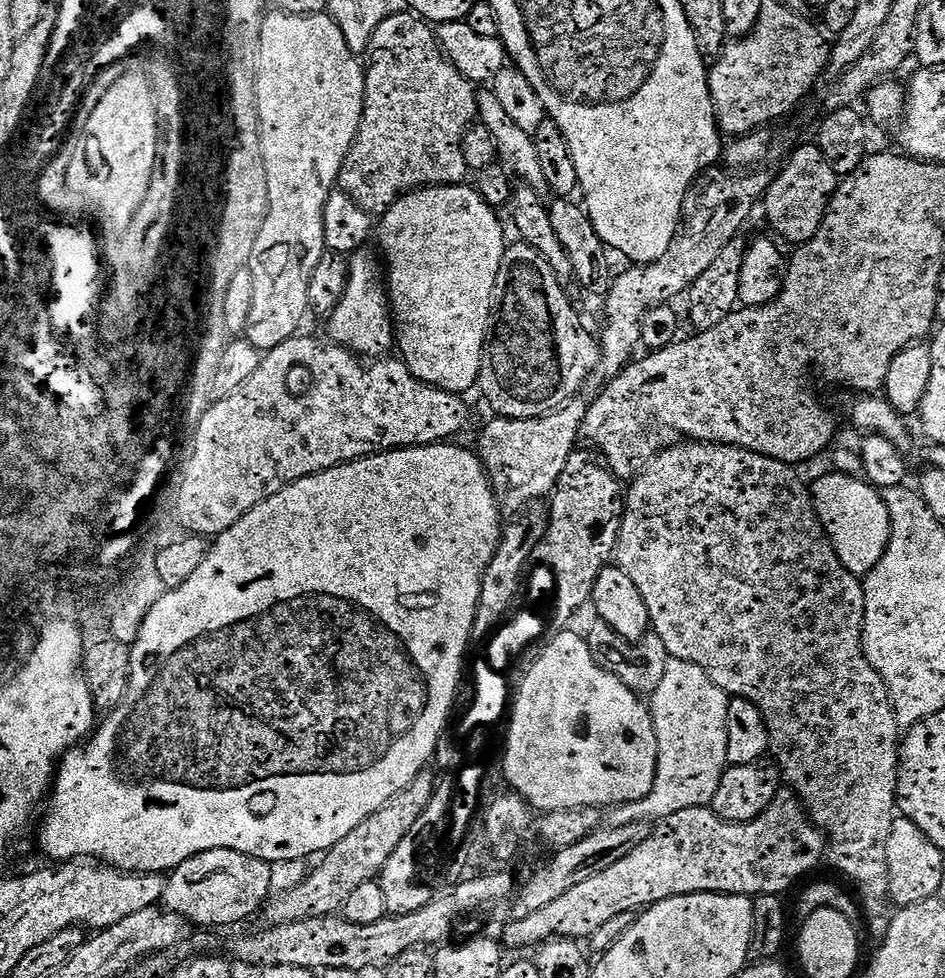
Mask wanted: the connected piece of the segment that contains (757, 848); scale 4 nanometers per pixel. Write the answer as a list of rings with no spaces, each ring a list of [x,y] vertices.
[[[791,790],[777,791],[770,806],[756,820],[745,824],[728,824],[711,807],[687,808],[677,812],[668,812],[665,820],[657,828],[648,833],[646,842],[638,846],[638,850],[630,850],[622,862],[614,862],[602,874],[594,874],[594,878],[586,878],[586,882],[578,882],[574,890],[566,890],[562,898],[550,902],[543,910],[530,914],[527,918],[514,920],[503,925],[504,940],[502,944],[508,948],[535,949],[546,940],[567,938],[577,942],[587,941],[600,926],[626,911],[651,908],[653,904],[666,898],[698,894],[699,892],[721,892],[727,896],[780,896],[795,880],[803,878],[819,866],[820,860],[826,856],[826,837],[811,820],[800,797]]]

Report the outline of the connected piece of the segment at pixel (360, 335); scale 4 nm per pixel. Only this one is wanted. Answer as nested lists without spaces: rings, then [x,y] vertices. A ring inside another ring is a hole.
[[[361,250],[351,257],[348,269],[348,285],[344,297],[327,317],[331,343],[339,344],[361,358],[384,358],[394,348],[394,325],[390,301],[386,295],[386,284],[382,272],[376,269],[376,260]],[[372,356],[372,357],[367,357]]]

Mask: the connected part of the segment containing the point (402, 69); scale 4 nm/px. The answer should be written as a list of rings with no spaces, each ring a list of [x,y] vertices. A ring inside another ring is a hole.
[[[407,11],[400,12],[397,16],[386,18],[378,30],[374,30],[370,45],[370,57],[372,66],[364,73],[364,116],[360,120],[360,129],[356,135],[356,141],[352,143],[344,165],[340,171],[339,187],[352,199],[364,212],[369,214],[380,214],[385,211],[386,199],[384,200],[384,156],[392,156],[392,192],[393,197],[399,198],[415,192],[421,188],[434,188],[437,186],[460,186],[465,183],[464,175],[469,175],[470,169],[466,166],[466,158],[462,154],[462,142],[468,129],[472,127],[478,116],[478,92],[471,80],[463,76],[458,69],[449,64],[444,53],[441,52],[435,31],[421,17],[409,14]]]

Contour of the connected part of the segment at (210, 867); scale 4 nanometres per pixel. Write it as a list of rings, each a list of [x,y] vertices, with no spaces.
[[[219,848],[218,850],[206,850],[202,854],[190,857],[177,868],[173,868],[167,877],[164,886],[163,907],[175,916],[182,917],[189,925],[200,924],[201,929],[224,928],[227,924],[240,924],[248,920],[256,911],[263,909],[269,903],[268,891],[274,888],[272,883],[273,865],[266,860],[259,860],[253,856],[247,856],[234,850]]]

